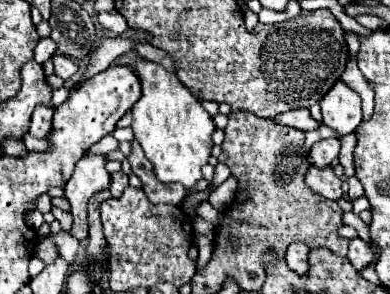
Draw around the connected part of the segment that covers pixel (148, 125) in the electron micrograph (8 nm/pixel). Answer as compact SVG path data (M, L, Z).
M137 59L131 69L135 71L135 75L139 77L141 83L141 97L139 101L133 105L131 115L133 115L133 131L135 131L135 139L141 143L147 159L153 163L155 175L159 181L169 183L169 181L179 181L185 185L185 189L193 189L195 183L201 179L201 167L207 163L209 155L211 155L211 147L213 147L213 131L215 131L215 123L211 119L211 115L203 109L199 97L195 97L179 79L173 71L165 69L159 63L153 61L145 61L145 59Z

